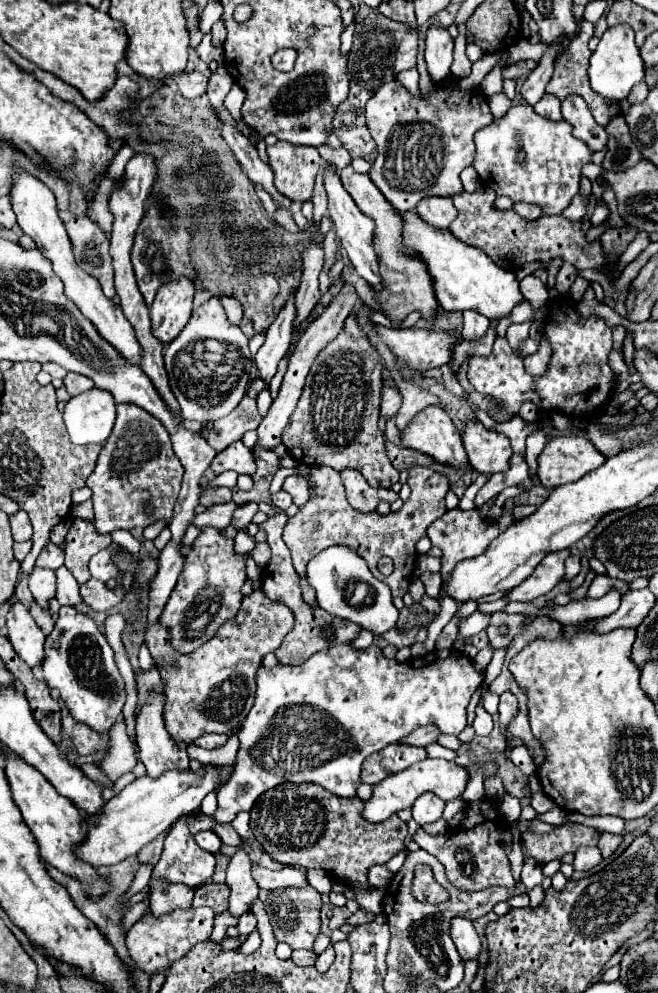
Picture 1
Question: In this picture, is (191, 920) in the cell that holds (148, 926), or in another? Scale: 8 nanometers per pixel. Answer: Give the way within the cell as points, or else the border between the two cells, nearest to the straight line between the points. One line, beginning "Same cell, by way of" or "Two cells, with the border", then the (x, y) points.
Same cell, by way of (192, 928)

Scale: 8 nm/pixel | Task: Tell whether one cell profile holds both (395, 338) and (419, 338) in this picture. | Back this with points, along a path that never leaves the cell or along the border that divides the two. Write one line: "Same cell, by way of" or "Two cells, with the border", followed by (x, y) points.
Same cell, by way of (407, 339)

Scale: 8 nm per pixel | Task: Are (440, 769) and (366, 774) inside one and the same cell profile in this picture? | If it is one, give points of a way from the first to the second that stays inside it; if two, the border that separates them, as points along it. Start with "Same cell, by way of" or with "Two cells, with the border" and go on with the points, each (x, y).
Two cells, with the border (375, 785), (380, 783), (387, 775), (404, 771), (416, 762), (427, 758)

